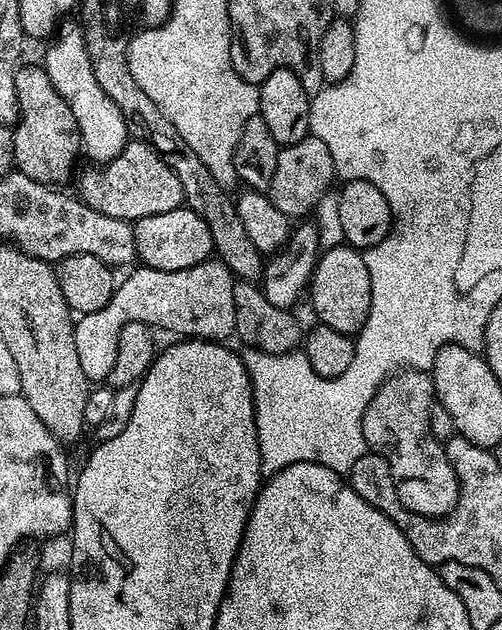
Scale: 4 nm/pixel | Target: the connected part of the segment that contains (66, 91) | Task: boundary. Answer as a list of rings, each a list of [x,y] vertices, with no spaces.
[[[75,22],[67,23],[58,25],[57,35],[50,41],[52,44],[41,60],[41,67],[53,82],[57,94],[61,94],[63,101],[71,107],[71,113],[79,127],[82,155],[87,155],[91,159],[88,161],[102,166],[117,158],[117,154],[121,154],[129,142],[125,118],[121,118],[121,110],[117,110],[117,105],[111,101],[109,94],[105,94],[105,90],[101,90],[101,85],[97,83],[97,78],[93,78],[82,27]]]

